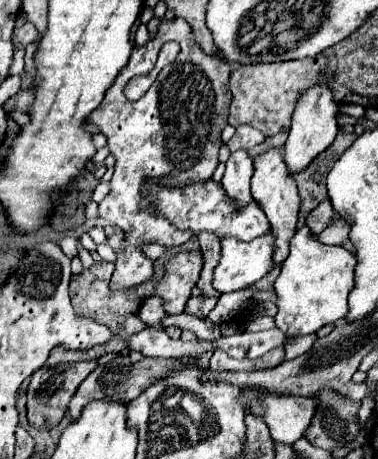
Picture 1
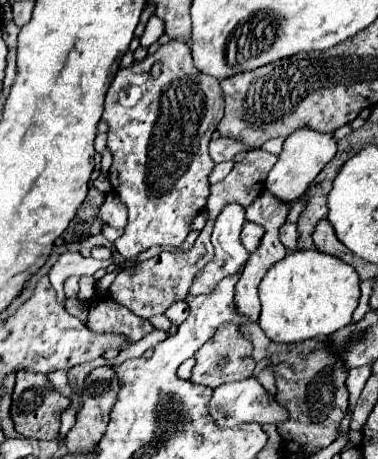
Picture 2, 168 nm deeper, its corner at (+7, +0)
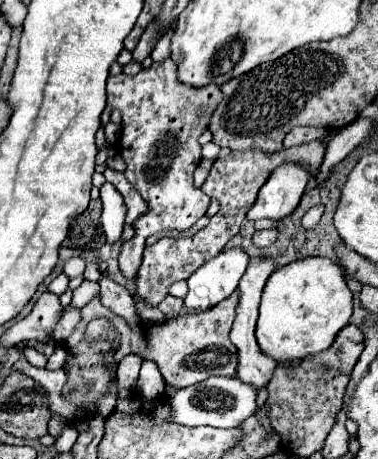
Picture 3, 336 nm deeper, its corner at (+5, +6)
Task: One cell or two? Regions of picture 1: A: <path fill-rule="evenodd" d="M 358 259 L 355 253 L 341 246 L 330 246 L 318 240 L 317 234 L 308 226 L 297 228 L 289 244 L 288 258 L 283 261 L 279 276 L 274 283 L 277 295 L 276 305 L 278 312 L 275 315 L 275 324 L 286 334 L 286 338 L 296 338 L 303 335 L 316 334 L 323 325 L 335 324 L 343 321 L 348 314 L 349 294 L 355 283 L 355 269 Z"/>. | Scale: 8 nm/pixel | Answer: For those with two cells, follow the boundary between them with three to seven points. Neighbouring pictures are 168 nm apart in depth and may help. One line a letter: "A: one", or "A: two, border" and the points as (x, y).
A: one

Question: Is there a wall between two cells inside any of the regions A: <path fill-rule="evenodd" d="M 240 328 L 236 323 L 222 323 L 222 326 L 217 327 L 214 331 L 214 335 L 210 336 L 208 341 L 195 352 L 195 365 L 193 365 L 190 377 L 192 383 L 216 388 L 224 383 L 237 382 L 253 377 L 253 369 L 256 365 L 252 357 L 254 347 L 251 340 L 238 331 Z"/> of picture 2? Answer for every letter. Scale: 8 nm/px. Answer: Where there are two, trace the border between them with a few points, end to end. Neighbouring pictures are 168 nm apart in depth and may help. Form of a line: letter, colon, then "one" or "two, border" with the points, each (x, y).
A: one

